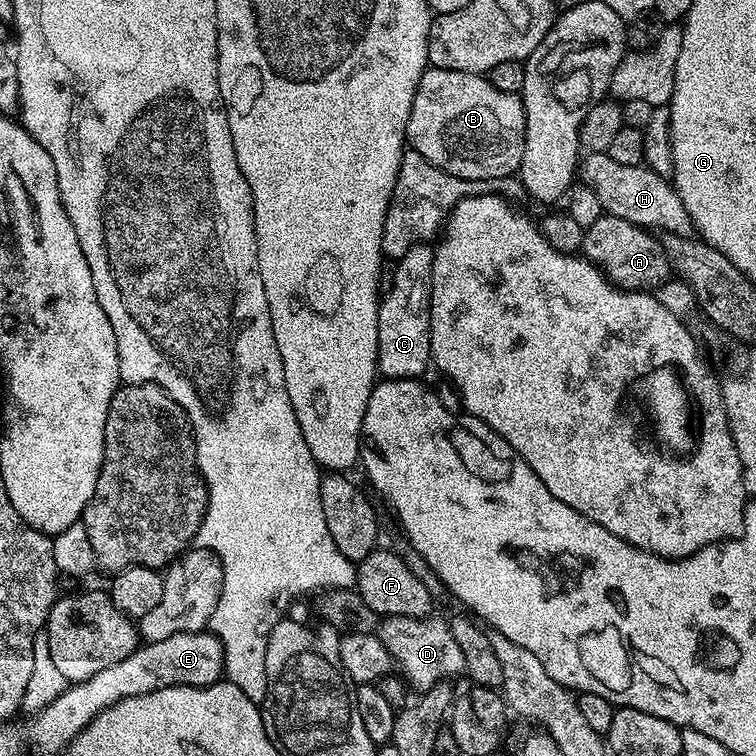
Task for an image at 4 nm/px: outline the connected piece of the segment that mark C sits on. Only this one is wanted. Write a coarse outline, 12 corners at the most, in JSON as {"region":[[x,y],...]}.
{"region":[[435,249],[396,261],[378,314],[377,369],[417,379],[429,367]]}

